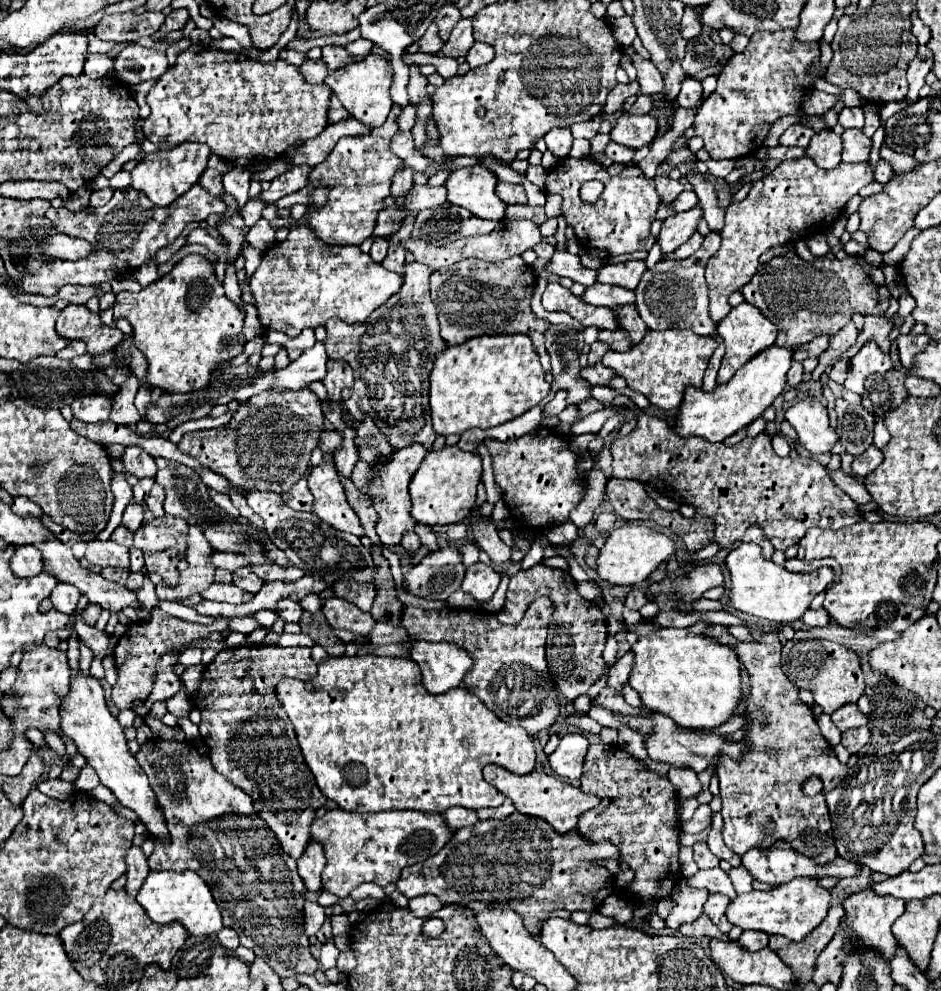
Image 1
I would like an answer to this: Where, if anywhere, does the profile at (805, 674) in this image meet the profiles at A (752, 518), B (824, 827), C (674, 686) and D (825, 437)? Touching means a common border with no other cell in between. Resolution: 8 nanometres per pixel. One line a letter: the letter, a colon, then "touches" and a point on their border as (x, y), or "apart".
A: apart
B: touches (782, 668)
C: apart
D: apart

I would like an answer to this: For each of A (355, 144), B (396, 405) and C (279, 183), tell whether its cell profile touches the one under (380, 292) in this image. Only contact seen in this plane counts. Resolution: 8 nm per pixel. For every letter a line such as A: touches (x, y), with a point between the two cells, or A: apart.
A: touches (326, 242)
B: touches (385, 301)
C: apart

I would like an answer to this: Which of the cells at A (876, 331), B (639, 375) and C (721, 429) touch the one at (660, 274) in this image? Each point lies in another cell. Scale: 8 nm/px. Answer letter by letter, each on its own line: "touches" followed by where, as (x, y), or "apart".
A: apart
B: touches (681, 329)
C: apart

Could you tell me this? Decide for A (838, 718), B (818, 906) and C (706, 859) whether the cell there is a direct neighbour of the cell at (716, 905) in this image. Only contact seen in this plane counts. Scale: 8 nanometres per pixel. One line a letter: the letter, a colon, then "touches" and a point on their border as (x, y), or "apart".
A: apart
B: touches (726, 916)
C: apart

